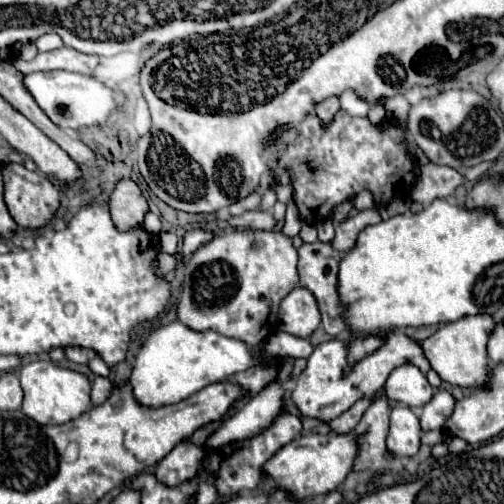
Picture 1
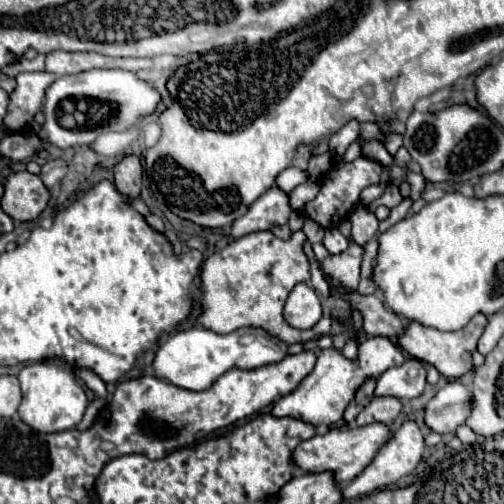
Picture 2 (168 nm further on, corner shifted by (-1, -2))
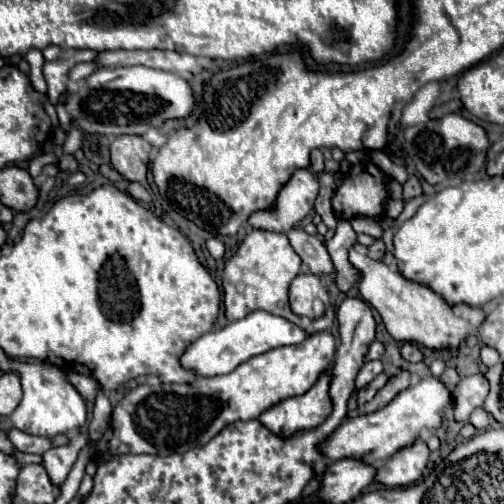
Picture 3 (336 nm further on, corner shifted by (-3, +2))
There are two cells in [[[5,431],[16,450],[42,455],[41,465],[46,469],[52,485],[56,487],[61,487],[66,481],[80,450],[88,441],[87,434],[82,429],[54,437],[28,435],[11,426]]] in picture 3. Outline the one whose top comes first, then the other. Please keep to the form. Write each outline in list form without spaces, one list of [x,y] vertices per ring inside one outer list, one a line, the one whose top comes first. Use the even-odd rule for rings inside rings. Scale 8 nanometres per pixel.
[[[9,426],[6,428],[7,437],[12,441],[16,450],[22,453],[30,453],[42,455],[53,447],[67,445],[69,442],[69,434],[55,435],[54,437],[39,437],[28,435],[24,431],[17,430]]]
[[[79,430],[69,432],[69,442],[67,445],[53,447],[53,449],[42,454],[42,462],[52,485],[61,487],[68,478],[74,462],[88,441],[87,434]]]

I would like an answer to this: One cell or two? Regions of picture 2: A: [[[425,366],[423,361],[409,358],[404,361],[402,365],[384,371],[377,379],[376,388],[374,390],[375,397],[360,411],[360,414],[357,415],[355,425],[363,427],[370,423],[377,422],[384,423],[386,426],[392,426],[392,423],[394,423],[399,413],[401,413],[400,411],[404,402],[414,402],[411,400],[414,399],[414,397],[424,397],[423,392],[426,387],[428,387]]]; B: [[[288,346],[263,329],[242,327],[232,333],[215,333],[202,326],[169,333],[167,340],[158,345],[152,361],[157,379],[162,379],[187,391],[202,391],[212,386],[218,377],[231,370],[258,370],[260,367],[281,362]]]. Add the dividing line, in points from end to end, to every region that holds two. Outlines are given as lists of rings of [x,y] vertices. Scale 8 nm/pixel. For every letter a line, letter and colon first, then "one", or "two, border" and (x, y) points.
A: two, border (375, 396), (393, 396), (404, 401)
B: one

